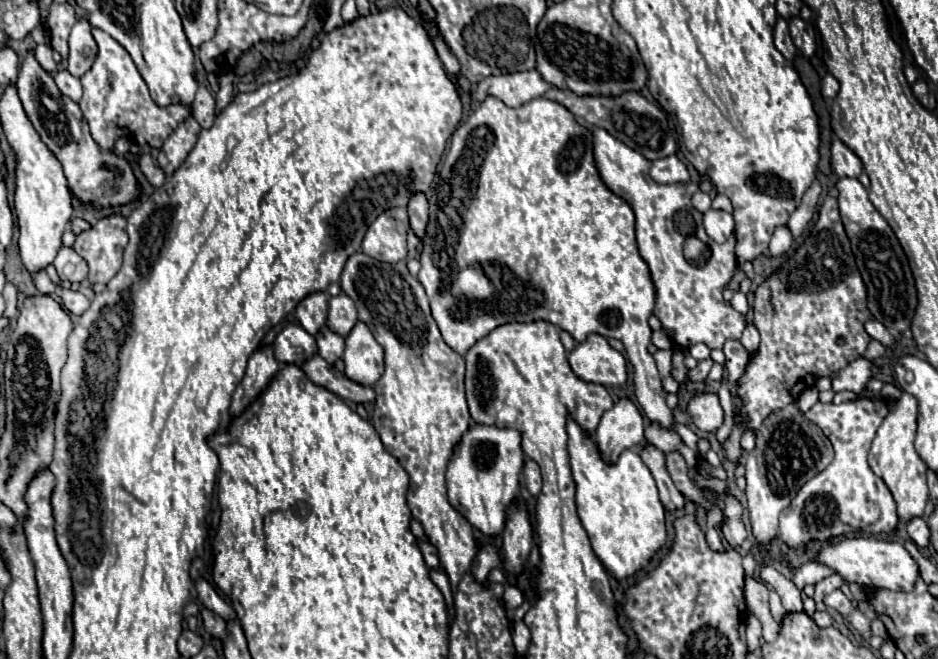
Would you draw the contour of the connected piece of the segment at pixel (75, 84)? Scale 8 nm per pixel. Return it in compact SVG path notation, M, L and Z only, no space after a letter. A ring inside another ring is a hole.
M65 68L55 74L55 82L57 82L59 90L61 90L65 96L73 98L75 102L81 100L81 82L79 82L79 78L71 76Z

